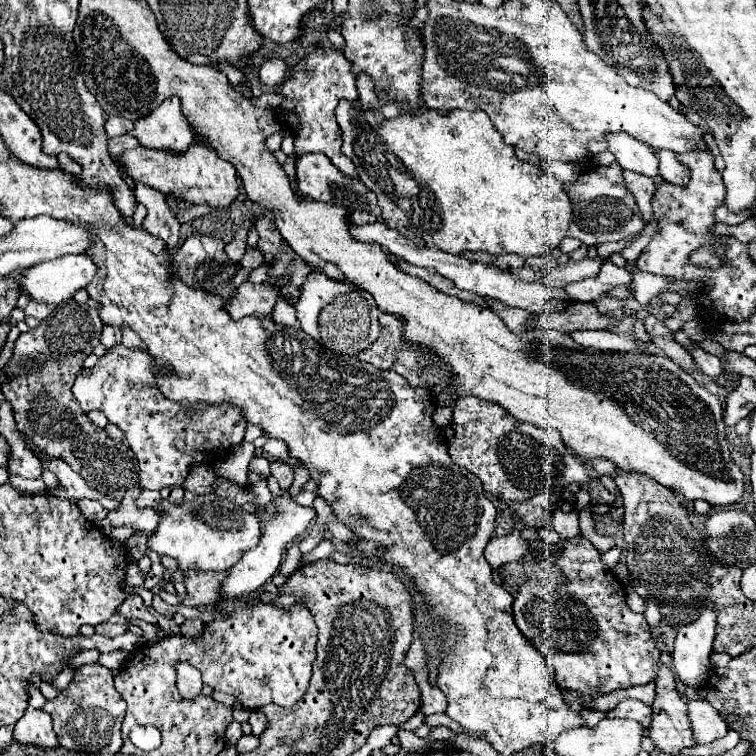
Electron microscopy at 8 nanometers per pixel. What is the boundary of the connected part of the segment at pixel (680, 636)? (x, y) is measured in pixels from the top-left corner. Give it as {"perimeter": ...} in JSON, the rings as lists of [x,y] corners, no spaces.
{"perimeter":[[[703,608],[693,624],[679,626],[673,650],[673,670],[687,688],[699,688],[709,678],[709,654],[715,638],[715,612]]]}

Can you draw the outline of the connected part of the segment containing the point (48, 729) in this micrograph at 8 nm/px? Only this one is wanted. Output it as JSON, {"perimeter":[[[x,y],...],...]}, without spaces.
{"perimeter":[[[27,708],[25,716],[15,724],[15,742],[19,744],[29,744],[29,746],[39,746],[39,748],[57,748],[57,736],[53,732],[51,716],[45,714],[43,710]]]}

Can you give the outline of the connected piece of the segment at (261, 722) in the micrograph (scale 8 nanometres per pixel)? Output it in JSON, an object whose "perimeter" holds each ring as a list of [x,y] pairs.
{"perimeter":[[[253,710],[251,718],[249,718],[249,724],[253,728],[253,734],[263,734],[263,730],[267,728],[267,720],[265,716],[261,714],[261,710]]]}

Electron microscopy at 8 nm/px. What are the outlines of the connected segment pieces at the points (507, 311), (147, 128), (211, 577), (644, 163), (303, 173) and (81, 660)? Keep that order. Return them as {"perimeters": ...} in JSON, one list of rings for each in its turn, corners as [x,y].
{"perimeters":[[[[485,298],[485,302],[487,302],[489,310],[493,310],[507,324],[507,328],[515,330],[515,334],[523,332],[523,322],[533,316],[533,314],[527,314],[527,310],[515,310],[515,308],[503,306],[503,302],[493,300],[493,298]]],[[[167,98],[147,118],[137,120],[129,134],[135,136],[143,148],[169,150],[173,154],[185,152],[193,142],[193,134],[183,118],[179,98]]],[[[175,570],[167,582],[181,582],[185,584],[183,606],[199,606],[199,604],[213,604],[215,594],[219,594],[219,582],[223,582],[225,574],[199,574],[197,570]]],[[[607,134],[609,150],[613,152],[615,160],[623,170],[631,170],[643,176],[657,176],[659,174],[659,158],[651,146],[639,142],[629,134]]],[[[303,154],[297,158],[297,190],[307,200],[321,200],[327,204],[345,206],[349,212],[363,210],[373,216],[381,216],[377,196],[359,178],[349,178],[341,174],[341,170],[331,166],[331,160],[325,154]]],[[[85,650],[85,652],[79,652],[79,654],[75,654],[75,658],[71,656],[71,658],[67,660],[65,668],[77,668],[77,666],[81,666],[81,664],[93,664],[93,662],[99,660],[100,656],[101,654],[100,652],[97,652],[97,650]]]]}

